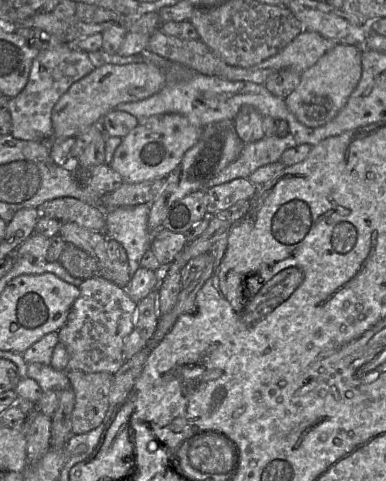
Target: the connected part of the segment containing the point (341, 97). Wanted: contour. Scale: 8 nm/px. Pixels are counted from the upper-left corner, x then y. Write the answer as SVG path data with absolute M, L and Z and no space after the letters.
M336 44L312 67L301 74L295 90L284 98L295 118L310 128L330 122L344 107L362 75L361 46Z

